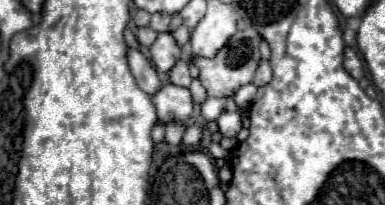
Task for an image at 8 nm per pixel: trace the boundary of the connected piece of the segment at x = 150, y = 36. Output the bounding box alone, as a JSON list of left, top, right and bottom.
[136,27,158,51]

